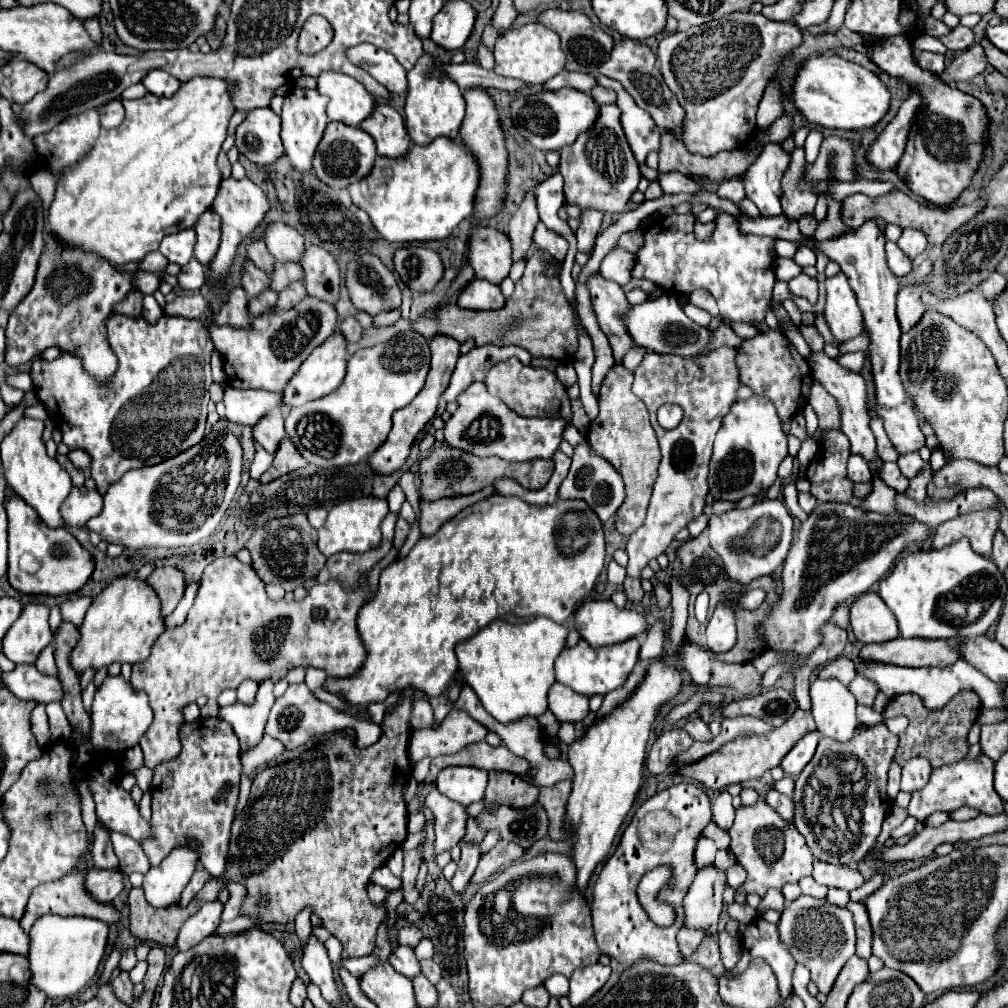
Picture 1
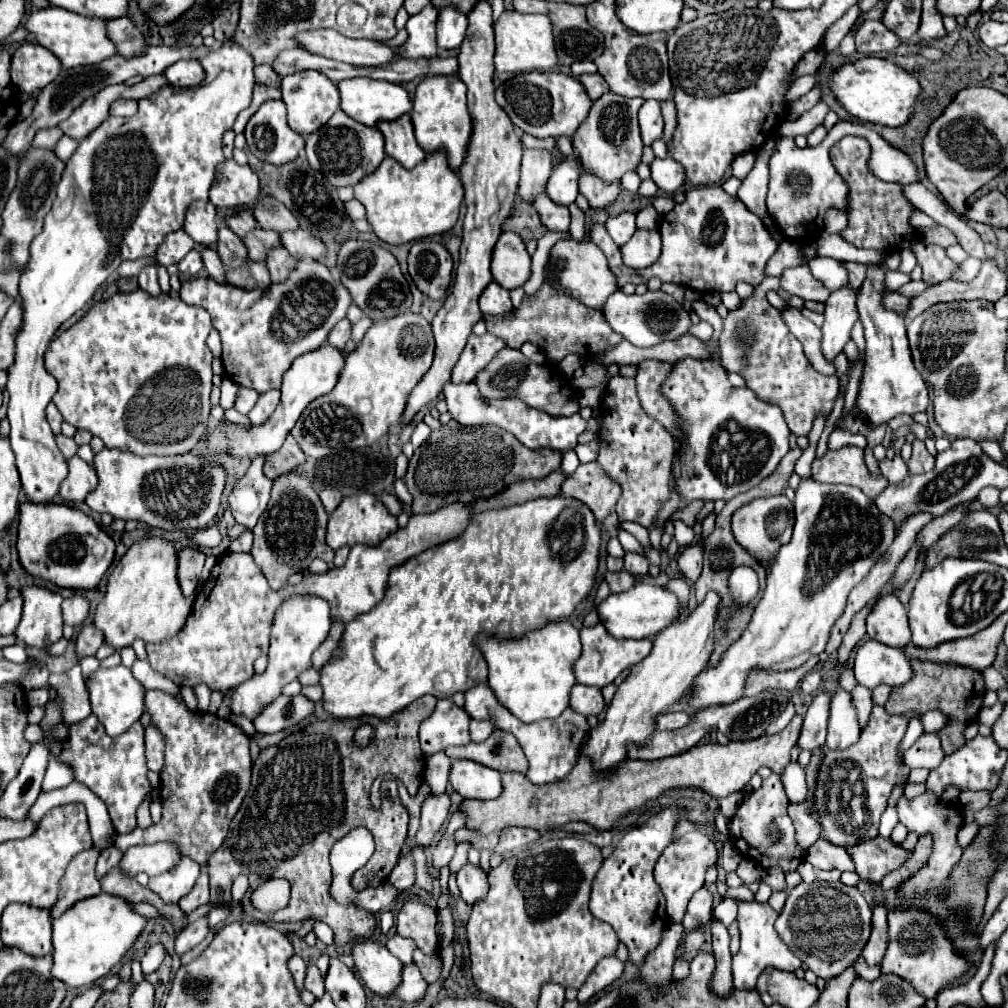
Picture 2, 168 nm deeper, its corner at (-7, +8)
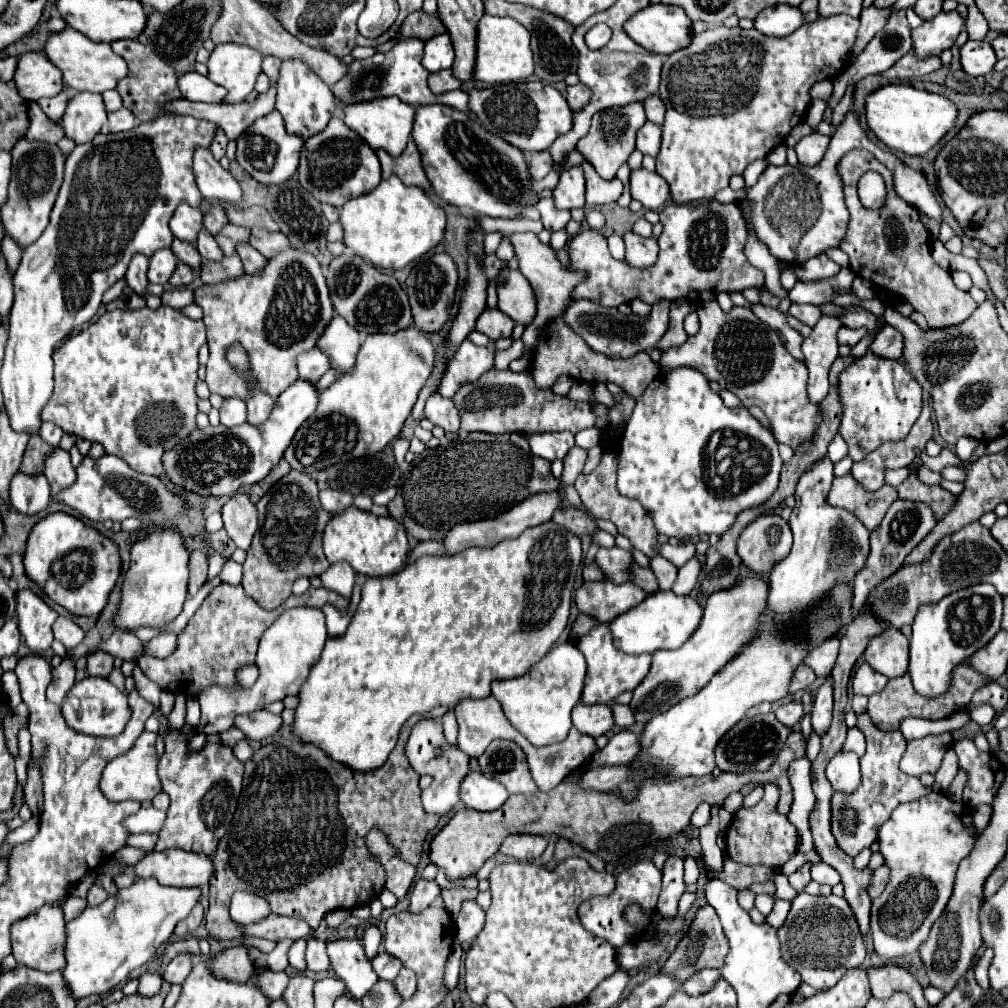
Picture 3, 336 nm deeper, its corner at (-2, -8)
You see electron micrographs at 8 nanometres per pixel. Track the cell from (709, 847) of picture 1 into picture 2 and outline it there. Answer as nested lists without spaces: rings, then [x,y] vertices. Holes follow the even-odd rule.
[[[692,830],[684,834],[680,840],[672,842],[660,856],[656,868],[654,868],[654,878],[660,884],[664,896],[666,896],[666,912],[670,922],[682,922],[682,916],[686,912],[690,896],[704,886],[704,872],[708,866],[714,866],[718,860],[718,848],[712,840],[710,834],[704,830]]]

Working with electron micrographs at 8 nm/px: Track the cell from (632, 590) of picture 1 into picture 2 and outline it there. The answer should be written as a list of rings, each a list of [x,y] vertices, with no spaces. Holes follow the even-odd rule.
[[[626,552],[624,554],[624,568],[628,572],[632,572],[636,576],[644,576],[644,574],[648,574],[648,566],[650,566],[650,562],[646,556],[642,556],[638,552]]]

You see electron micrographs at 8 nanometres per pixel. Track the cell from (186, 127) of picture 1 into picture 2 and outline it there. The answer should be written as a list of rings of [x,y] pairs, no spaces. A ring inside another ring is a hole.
[[[232,38],[230,40],[224,40],[218,48],[214,48],[208,56],[202,58],[202,66],[206,70],[206,80],[194,88],[162,88],[162,92],[158,92],[158,96],[150,96],[150,98],[142,98],[138,102],[138,112],[136,116],[130,116],[130,118],[108,118],[106,122],[102,122],[92,134],[88,134],[78,150],[72,154],[72,158],[66,162],[66,170],[62,174],[62,180],[58,184],[58,196],[52,204],[52,210],[46,214],[46,220],[44,220],[44,230],[32,240],[32,246],[30,246],[30,260],[28,264],[24,266],[22,274],[20,274],[20,284],[18,284],[18,298],[20,298],[20,306],[22,306],[22,326],[18,328],[16,332],[16,356],[14,356],[14,364],[6,370],[8,374],[8,382],[6,382],[6,392],[10,394],[10,402],[8,402],[8,420],[10,420],[10,426],[12,426],[12,432],[10,432],[10,442],[12,442],[12,450],[16,454],[16,466],[18,466],[18,472],[20,472],[20,478],[22,478],[22,488],[26,492],[26,496],[32,500],[32,502],[52,502],[52,498],[58,494],[58,488],[60,488],[60,482],[66,478],[66,458],[62,458],[62,454],[58,452],[58,446],[54,442],[54,434],[50,430],[50,424],[46,420],[46,406],[48,402],[52,400],[54,392],[56,392],[56,378],[52,374],[48,374],[46,366],[44,366],[44,354],[52,342],[52,338],[56,336],[56,332],[60,330],[60,326],[72,318],[78,310],[82,310],[90,300],[92,296],[96,294],[96,290],[108,280],[112,278],[112,274],[116,272],[116,268],[120,266],[122,260],[136,260],[136,258],[142,258],[142,256],[148,256],[152,258],[158,244],[164,240],[166,234],[174,232],[174,230],[180,230],[182,224],[184,224],[184,214],[186,214],[186,208],[190,206],[190,202],[194,200],[208,200],[208,190],[210,190],[210,184],[214,182],[214,168],[224,160],[222,156],[222,148],[220,148],[220,142],[222,142],[222,134],[226,130],[232,128],[236,116],[240,110],[248,108],[250,106],[250,100],[252,100],[252,86],[254,86],[254,60],[252,56],[240,46],[236,44]]]

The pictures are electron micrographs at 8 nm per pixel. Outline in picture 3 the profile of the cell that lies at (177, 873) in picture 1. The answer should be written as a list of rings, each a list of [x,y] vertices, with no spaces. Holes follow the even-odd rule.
[[[137,880],[131,888],[123,888],[119,890],[117,898],[109,896],[109,900],[105,900],[99,906],[87,906],[75,920],[67,922],[65,926],[65,968],[61,970],[65,984],[69,988],[69,994],[79,1000],[79,998],[87,998],[93,994],[107,994],[113,988],[117,988],[123,980],[127,980],[127,976],[149,962],[149,958],[157,952],[157,948],[161,944],[165,944],[171,934],[173,928],[179,920],[187,918],[189,912],[193,910],[193,906],[199,902],[199,888],[173,888],[173,886],[161,886],[157,880]]]

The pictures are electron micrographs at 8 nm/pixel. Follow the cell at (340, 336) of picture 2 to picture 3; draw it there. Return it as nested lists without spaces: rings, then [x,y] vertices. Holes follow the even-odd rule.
[[[313,348],[297,358],[297,368],[299,368],[299,378],[315,382],[331,368],[331,364],[329,356],[325,356],[321,348]]]

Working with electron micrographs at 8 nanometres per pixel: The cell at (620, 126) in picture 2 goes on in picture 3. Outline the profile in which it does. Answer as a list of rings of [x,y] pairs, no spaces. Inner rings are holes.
[[[627,104],[625,108],[609,108],[605,112],[597,112],[591,120],[587,136],[577,142],[577,150],[585,160],[589,160],[589,164],[593,164],[601,178],[613,180],[619,166],[625,164],[635,150],[635,134],[645,122],[647,118],[643,112],[643,104]]]

